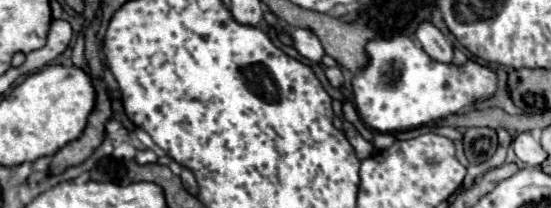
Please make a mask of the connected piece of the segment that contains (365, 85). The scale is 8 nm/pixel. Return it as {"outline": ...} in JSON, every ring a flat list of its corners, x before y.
{"outline":[[408,35,370,39,366,43,366,57,368,65,352,77,354,103,362,121,382,133,398,133,434,123,468,105,484,103,498,91,498,75,488,65,480,65,474,59,464,65,432,61]]}

